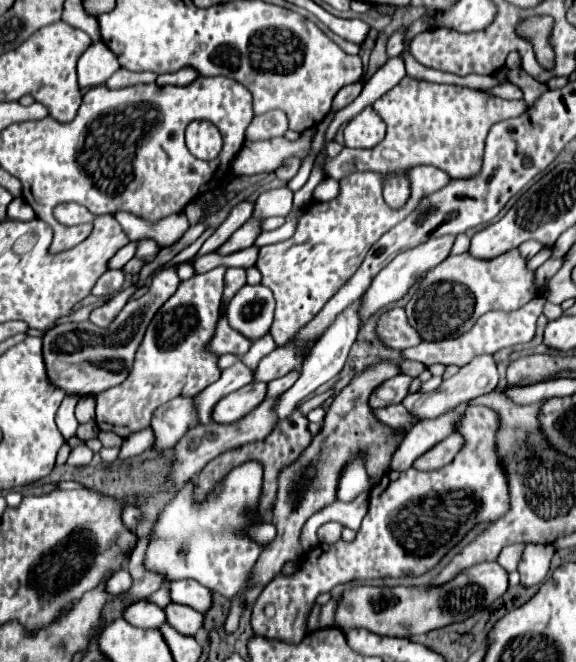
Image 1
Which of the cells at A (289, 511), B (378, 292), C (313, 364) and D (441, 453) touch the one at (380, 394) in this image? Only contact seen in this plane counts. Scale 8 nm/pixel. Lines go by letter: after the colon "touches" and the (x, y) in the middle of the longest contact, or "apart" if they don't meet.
A: touches (378, 385)
B: apart
C: apart
D: apart

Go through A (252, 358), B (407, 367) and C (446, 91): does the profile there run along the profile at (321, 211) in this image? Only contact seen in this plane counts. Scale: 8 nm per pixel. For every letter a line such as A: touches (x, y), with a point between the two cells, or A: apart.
A: touches (273, 339)
B: apart
C: touches (404, 174)

